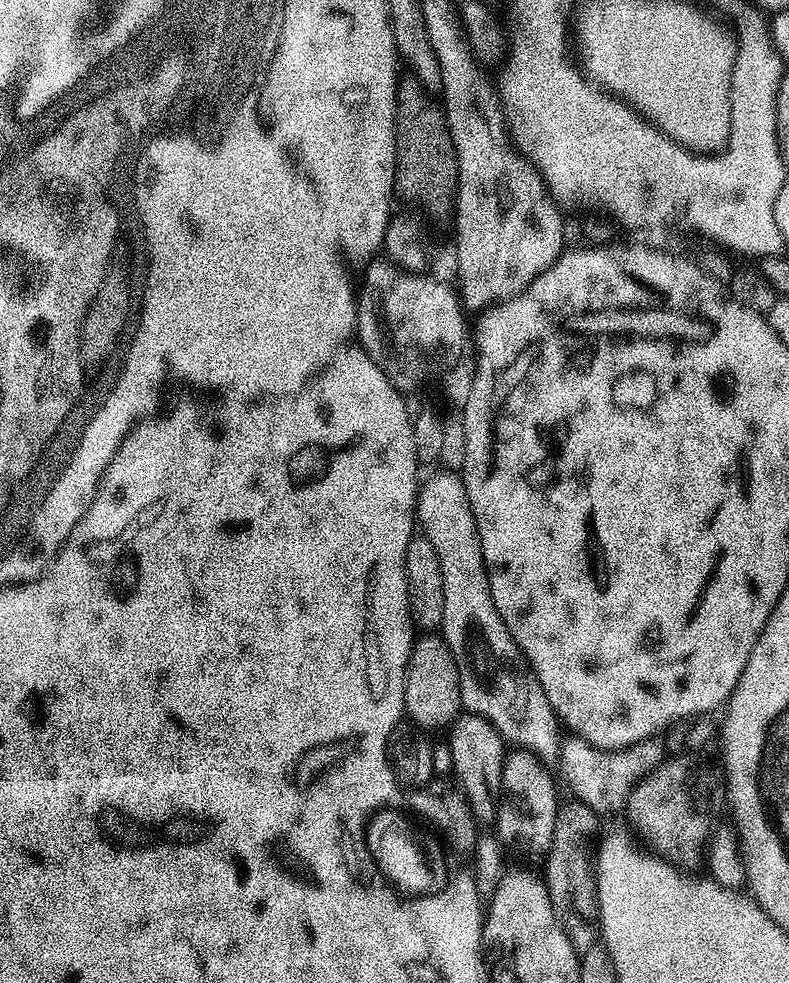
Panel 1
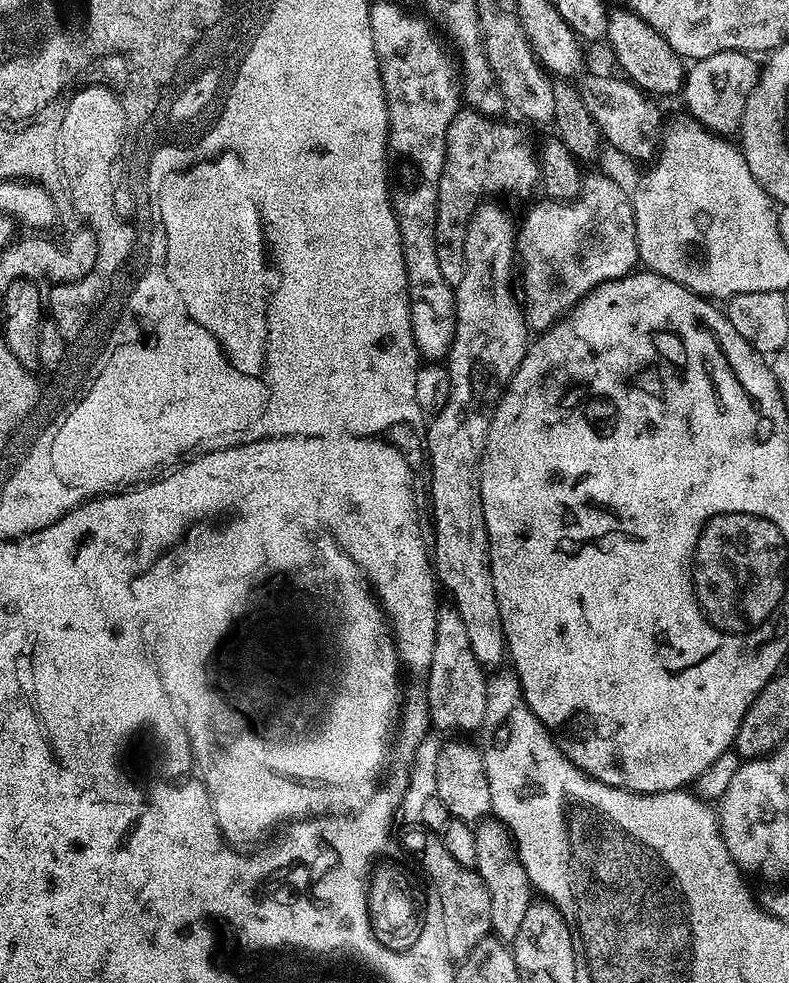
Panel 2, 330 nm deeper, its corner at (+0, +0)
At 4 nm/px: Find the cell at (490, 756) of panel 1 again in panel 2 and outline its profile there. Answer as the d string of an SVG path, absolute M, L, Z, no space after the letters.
M495 818L480 820L474 828L474 854L476 873L482 882L486 882L486 890L490 890L490 922L496 925L502 938L512 941L518 934L518 926L522 926L522 914L526 914L534 899L534 889L516 853L512 834L505 824Z

